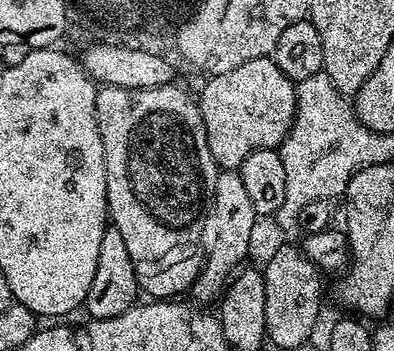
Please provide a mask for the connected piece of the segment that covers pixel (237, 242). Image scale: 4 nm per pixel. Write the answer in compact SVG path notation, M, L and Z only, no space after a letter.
M219 170L216 177L216 189L212 196L212 211L213 207L214 215L218 218L218 232L214 235L214 244L211 245L210 252L206 255L206 264L203 265L198 280L195 283L193 280L192 283L192 291L194 287L195 295L193 298L202 305L206 305L209 299L217 300L221 296L228 280L239 266L237 263L250 251L250 238L254 235L256 216L248 192L244 190L241 170Z

